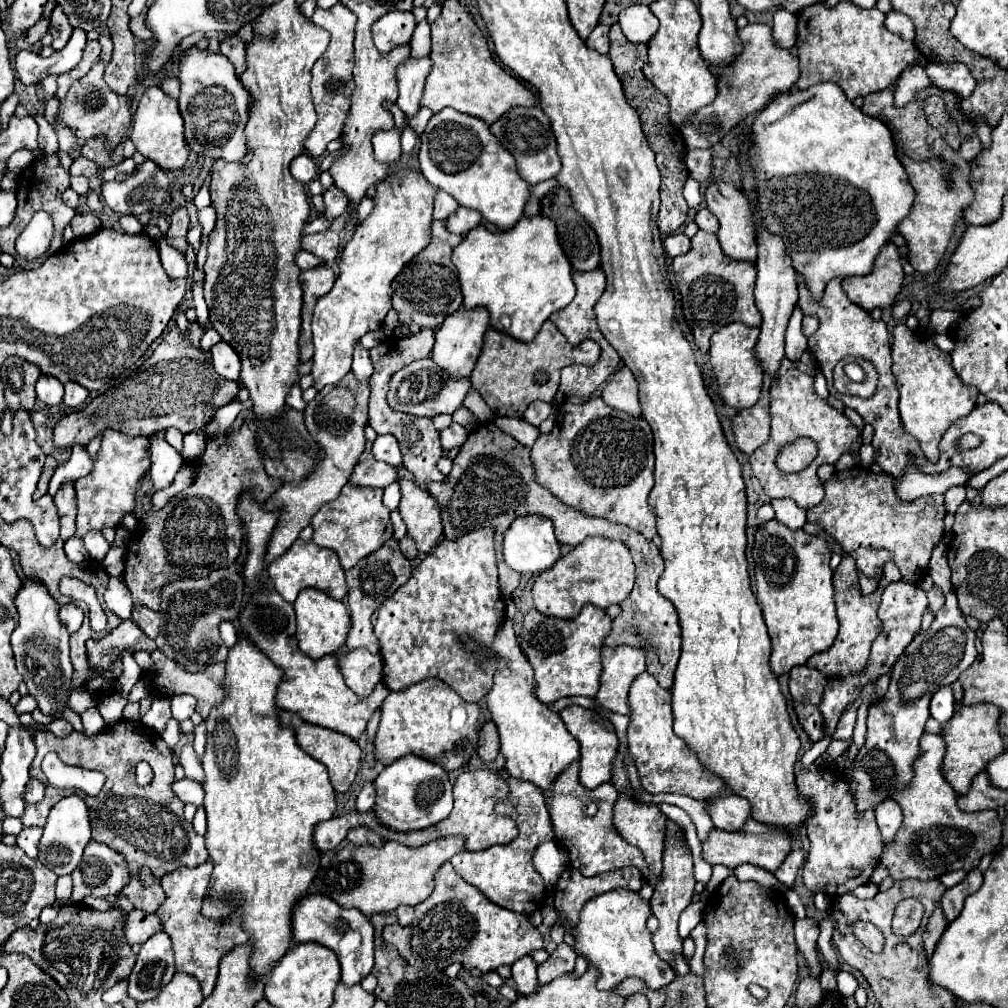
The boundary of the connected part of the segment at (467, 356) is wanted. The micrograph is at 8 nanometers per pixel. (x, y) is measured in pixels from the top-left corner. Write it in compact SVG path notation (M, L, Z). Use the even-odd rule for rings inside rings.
M481 307L481 309L473 309L473 311L465 311L459 309L457 313L449 315L441 329L435 333L435 345L431 351L431 359L453 379L461 379L461 377L469 377L475 361L481 353L481 343L483 343L483 335L489 327L489 313Z

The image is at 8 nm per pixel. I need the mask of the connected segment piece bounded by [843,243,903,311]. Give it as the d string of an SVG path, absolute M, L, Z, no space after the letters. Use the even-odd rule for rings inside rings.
M893 243L881 249L877 261L873 263L873 273L865 277L847 277L843 281L843 291L847 297L867 309L885 309L897 301L897 293L903 285L903 267L899 263L899 251Z

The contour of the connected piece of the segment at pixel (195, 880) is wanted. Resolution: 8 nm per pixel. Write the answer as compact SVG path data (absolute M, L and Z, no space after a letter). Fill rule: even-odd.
M207 861L207 863L199 865L197 869L177 869L171 875L165 875L161 879L161 887L163 887L167 899L157 911L157 915L163 921L163 931L173 941L177 971L185 971L185 973L193 975L201 985L203 997L209 997L215 987L221 957L225 953L229 953L235 945L245 945L249 941L247 933L241 931L237 917L233 921L217 923L217 921L205 919L201 915L201 903L207 893L211 869L213 869L213 865L211 865L211 861Z

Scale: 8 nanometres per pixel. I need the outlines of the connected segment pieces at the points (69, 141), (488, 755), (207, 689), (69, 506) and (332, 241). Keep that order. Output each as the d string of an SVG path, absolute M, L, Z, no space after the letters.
M59 123L55 125L57 129L57 137L59 137L59 149L61 151L71 151L71 147L73 147L73 143L75 143L75 137L73 137L73 131L69 131L69 129L65 129L65 127L61 127Z
M485 721L481 725L481 741L479 741L479 757L483 761L493 761L499 753L499 733L493 721Z
M161 651L151 653L151 659L155 663L155 673L149 675L149 681L155 691L165 691L169 697L179 693L193 695L197 699L197 713L203 719L209 717L209 711L225 699L225 663L215 663L207 667L205 673L189 673L175 661L167 659Z
M67 481L55 493L55 505L61 517L61 539L67 541L75 535L75 515L77 515L77 499L75 499L75 483Z
M321 231L315 235L307 235L301 239L301 249L313 253L315 257L321 257L321 261L329 263L337 259L339 255L339 235L333 231Z

